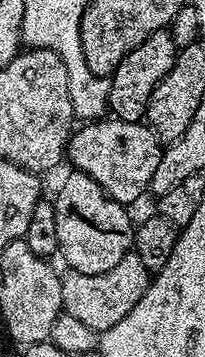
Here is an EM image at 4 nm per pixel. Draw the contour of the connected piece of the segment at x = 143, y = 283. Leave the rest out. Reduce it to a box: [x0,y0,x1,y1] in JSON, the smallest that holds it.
[61,250,151,333]

